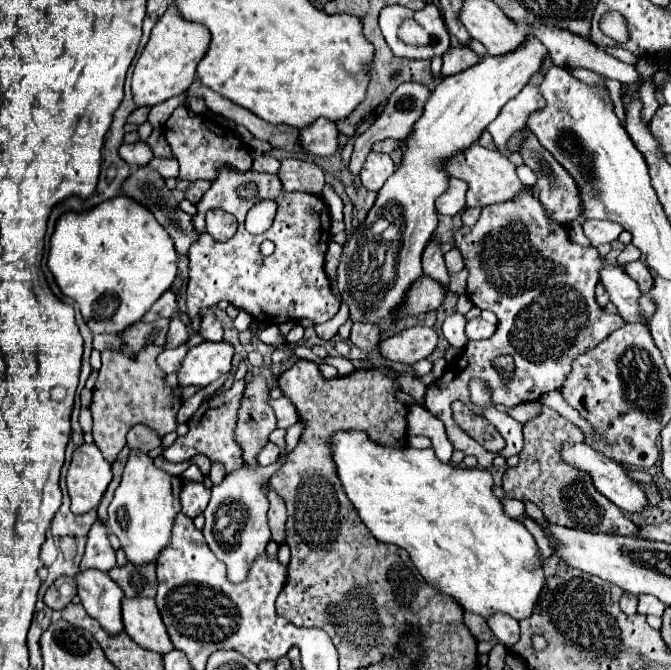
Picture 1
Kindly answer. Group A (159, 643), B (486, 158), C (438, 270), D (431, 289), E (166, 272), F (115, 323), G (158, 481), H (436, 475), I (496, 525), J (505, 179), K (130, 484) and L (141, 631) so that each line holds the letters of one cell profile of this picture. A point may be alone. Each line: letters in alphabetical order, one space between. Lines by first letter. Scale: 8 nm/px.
A L
B J
C
D
E F
G K
H I

